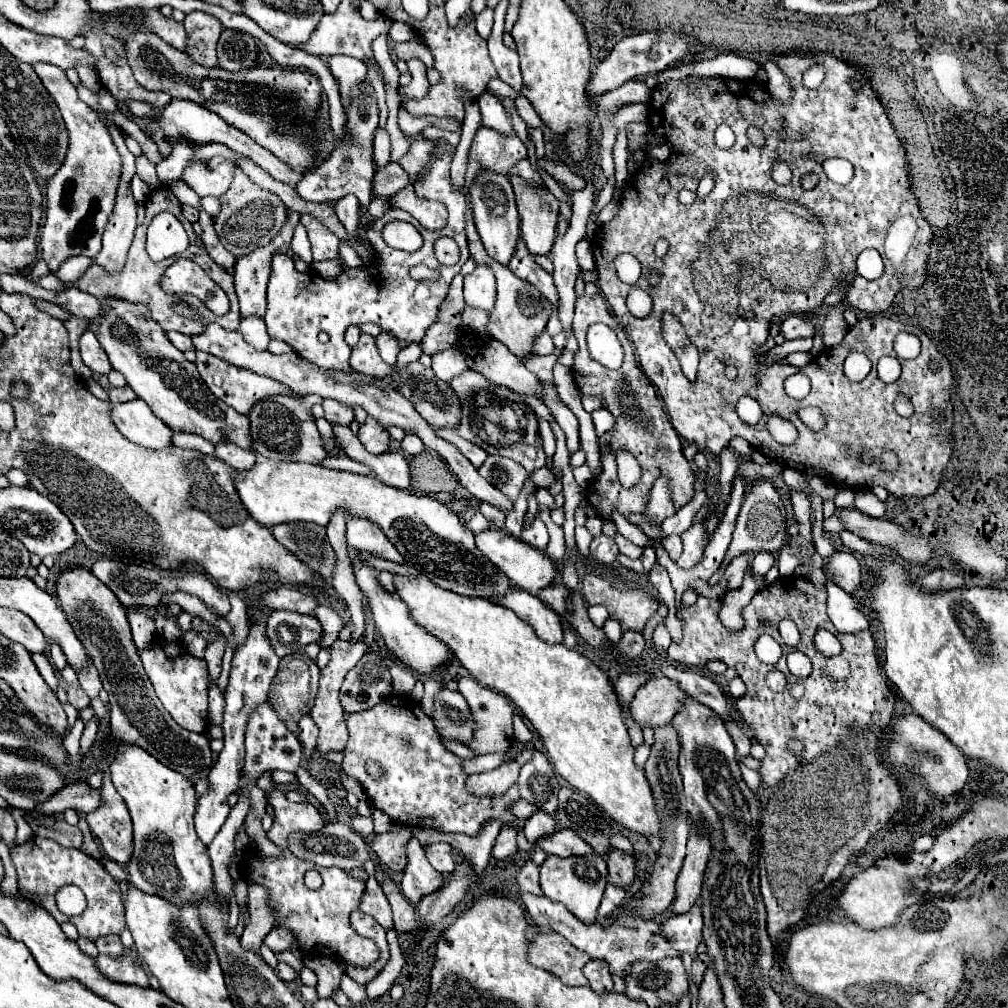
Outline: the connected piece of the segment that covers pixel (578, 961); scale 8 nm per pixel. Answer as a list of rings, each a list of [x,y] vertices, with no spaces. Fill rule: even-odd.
[[[535,933],[529,947],[529,961],[561,977],[565,985],[589,985],[583,967],[591,957],[569,945],[559,933]]]

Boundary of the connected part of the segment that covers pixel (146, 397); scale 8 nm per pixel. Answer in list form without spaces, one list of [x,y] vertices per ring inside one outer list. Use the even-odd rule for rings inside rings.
[[[107,301],[101,309],[103,317],[91,321],[89,329],[97,335],[99,343],[107,351],[113,369],[125,375],[127,385],[137,393],[139,399],[143,399],[151,407],[151,411],[165,425],[175,431],[197,433],[211,443],[217,443],[221,441],[221,437],[225,437],[239,447],[249,449],[247,415],[233,411],[229,405],[221,403],[217,397],[213,397],[213,393],[209,393],[197,367],[189,363],[179,349],[173,347],[165,331],[149,317],[147,309],[141,309],[141,305],[133,305],[127,301]]]

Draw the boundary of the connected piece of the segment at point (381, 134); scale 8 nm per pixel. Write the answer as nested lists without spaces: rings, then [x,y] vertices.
[[[377,129],[373,139],[373,159],[377,167],[385,167],[391,157],[391,141],[387,129]]]

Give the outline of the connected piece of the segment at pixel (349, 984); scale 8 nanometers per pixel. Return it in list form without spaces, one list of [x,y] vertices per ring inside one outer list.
[[[343,975],[341,977],[341,989],[343,993],[353,1001],[353,1003],[361,1003],[367,999],[367,991],[361,983],[357,983],[355,979],[351,979],[349,975]]]

